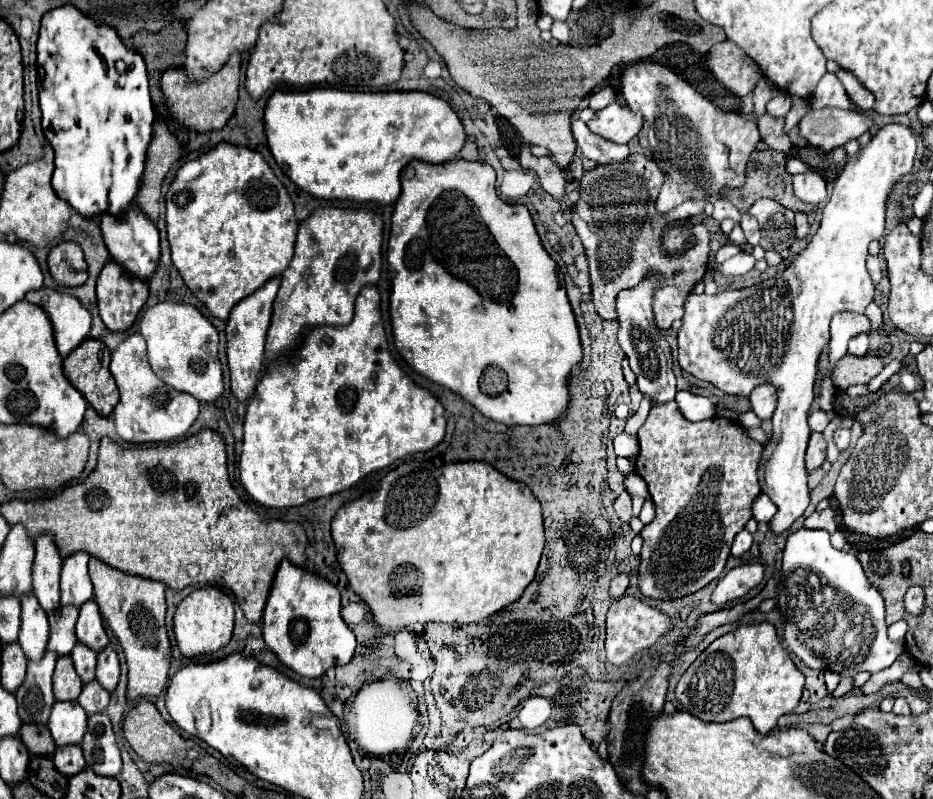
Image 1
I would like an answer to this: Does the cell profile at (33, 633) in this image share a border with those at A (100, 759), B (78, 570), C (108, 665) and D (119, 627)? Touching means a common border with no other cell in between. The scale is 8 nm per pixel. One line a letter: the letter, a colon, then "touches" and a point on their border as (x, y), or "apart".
A: apart
B: apart
C: apart
D: apart

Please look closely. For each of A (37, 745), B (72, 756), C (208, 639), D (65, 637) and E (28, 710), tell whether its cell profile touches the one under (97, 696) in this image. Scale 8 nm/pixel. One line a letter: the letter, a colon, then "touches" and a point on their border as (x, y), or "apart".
A: apart
B: apart
C: apart
D: apart
E: apart

